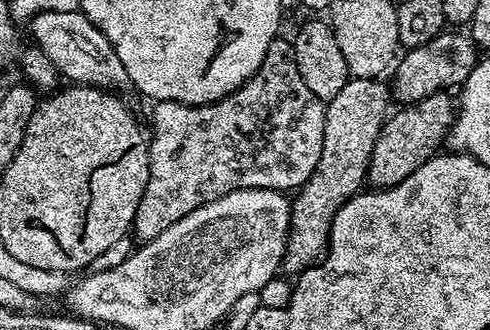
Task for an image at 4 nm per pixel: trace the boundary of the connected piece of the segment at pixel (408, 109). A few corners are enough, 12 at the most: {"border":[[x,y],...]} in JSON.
{"border":[[449,92],[403,105],[382,124],[366,181],[404,183],[448,137]]}

